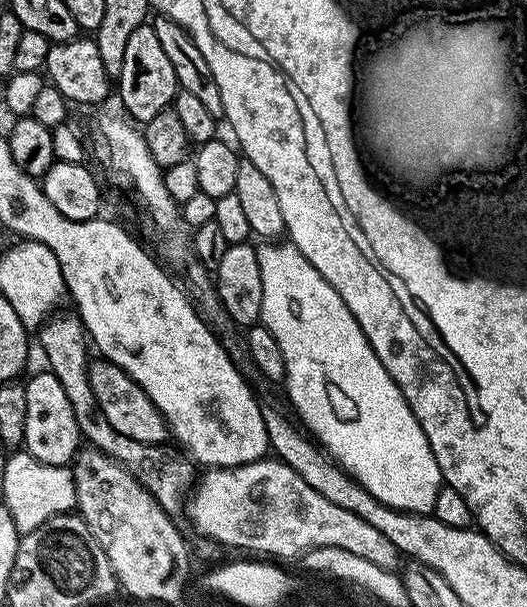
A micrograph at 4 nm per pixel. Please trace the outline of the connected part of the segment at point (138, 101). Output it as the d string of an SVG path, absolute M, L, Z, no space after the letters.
M143 25L133 31L125 46L124 65L116 79L116 95L126 106L125 114L135 124L144 125L156 117L156 113L167 110L173 104L179 90L176 69L172 69L153 25Z

